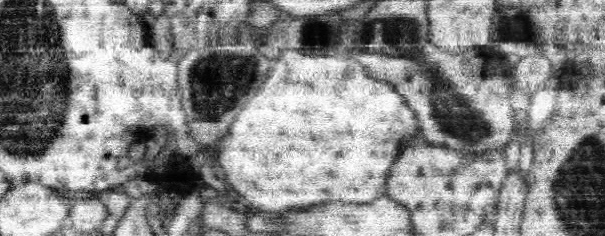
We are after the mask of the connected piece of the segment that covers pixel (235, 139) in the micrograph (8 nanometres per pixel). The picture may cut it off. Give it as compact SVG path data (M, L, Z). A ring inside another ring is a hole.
M286 50L280 55L274 63L270 76L267 81L263 82L261 91L257 91L257 95L249 101L249 105L245 105L245 109L241 111L241 115L237 117L237 123L231 125L231 131L221 145L219 151L219 163L221 169L225 173L224 181L227 181L236 192L236 196L241 194L250 203L251 208L261 211L287 214L299 213L299 211L313 211L317 207L327 206L329 201L351 201L351 203L367 204L375 201L377 197L381 197L383 193L388 194L387 179L389 179L389 171L396 164L400 155L407 150L409 141L419 141L417 137L421 135L419 131L420 121L417 121L419 115L413 111L405 99L397 93L394 83L389 83L387 79L375 79L376 76L369 77L369 70L355 59L351 59L341 54L331 53L326 56L309 55L299 50Z

